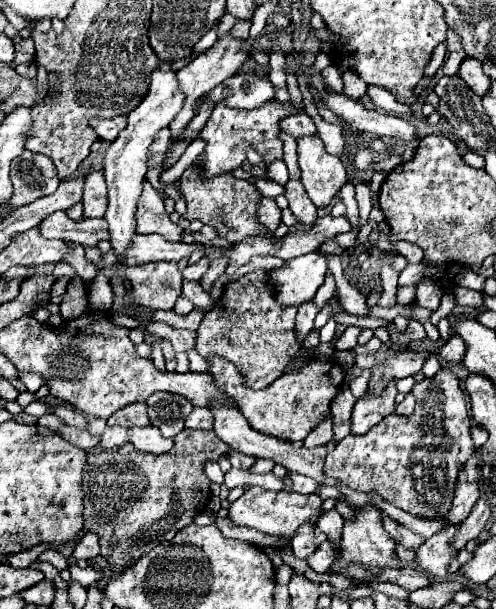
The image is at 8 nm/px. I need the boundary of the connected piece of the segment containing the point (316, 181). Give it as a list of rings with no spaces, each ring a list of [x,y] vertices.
[[[318,134],[314,136],[302,136],[296,140],[298,142],[298,164],[300,164],[300,170],[302,170],[302,184],[310,196],[310,200],[322,208],[322,206],[328,206],[330,200],[336,196],[336,192],[348,182],[348,176],[346,176],[346,170],[342,166],[342,162],[336,158],[336,156],[330,156],[324,148],[324,142],[320,140]]]

